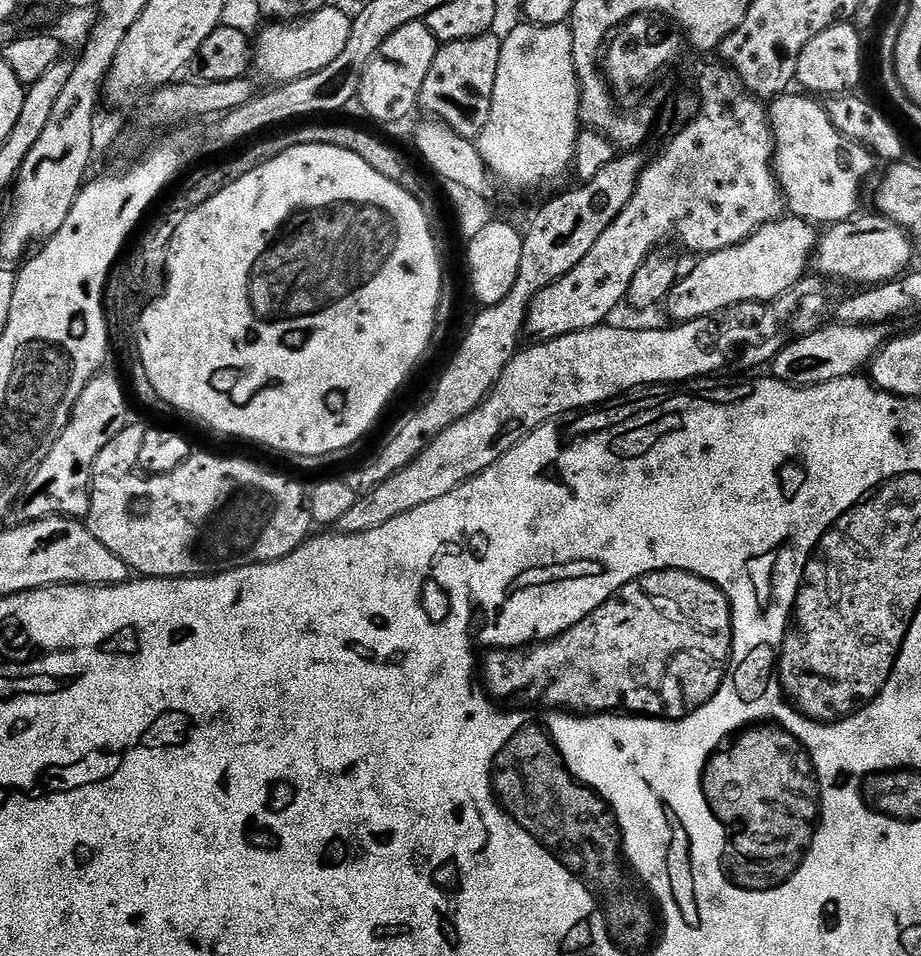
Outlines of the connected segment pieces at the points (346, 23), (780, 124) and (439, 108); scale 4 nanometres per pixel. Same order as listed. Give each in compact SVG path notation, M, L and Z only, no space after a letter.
M325 6L299 22L272 22L269 25L254 40L254 72L256 68L262 79L269 80L269 85L279 86L306 74L314 74L322 70L322 66L330 66L330 62L334 62L334 58L346 50L352 29L352 16L340 8Z
M808 94L792 95L777 96L767 109L772 126L772 171L784 193L787 211L813 226L831 226L851 220L860 204L860 184L855 174L844 168L840 151L846 147L845 141L819 99Z
M485 34L462 42L439 45L430 74L426 74L426 82L422 82L419 107L425 108L429 117L443 120L460 136L479 137L490 118L501 43L499 35Z

